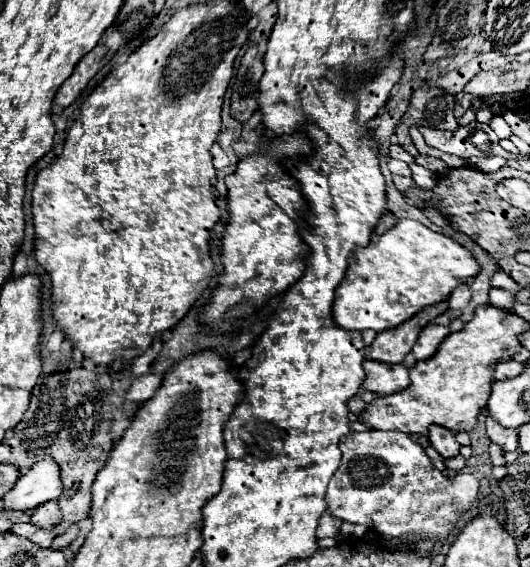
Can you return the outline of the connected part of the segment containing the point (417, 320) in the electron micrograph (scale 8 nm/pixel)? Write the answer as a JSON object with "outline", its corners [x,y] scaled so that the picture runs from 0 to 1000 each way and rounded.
{"outline":[[[845,529],[792,547],[770,568],[740,582],[717,586],[698,610],[698,631],[709,631],[713,638],[740,638],[740,642],[758,638],[766,624],[777,617],[777,610],[785,607],[792,582],[842,547],[845,547]]]}

